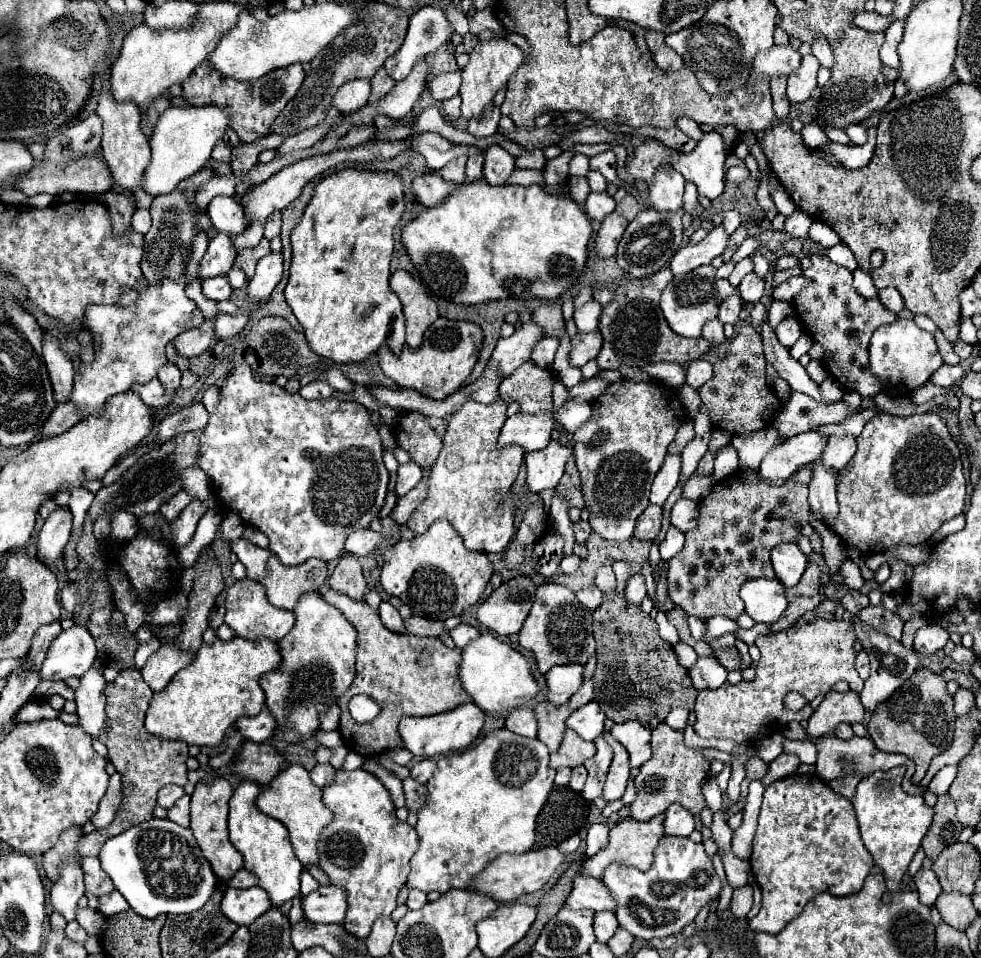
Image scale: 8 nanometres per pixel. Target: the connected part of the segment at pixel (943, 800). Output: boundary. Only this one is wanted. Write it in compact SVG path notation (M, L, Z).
M949 794L939 796L933 810L935 810L935 816L933 816L931 828L927 830L927 834L923 838L923 850L925 850L927 858L931 858L931 860L935 860L943 852L945 846L951 846L953 842L957 842L959 834L963 830L963 826L955 818L955 806L953 806Z

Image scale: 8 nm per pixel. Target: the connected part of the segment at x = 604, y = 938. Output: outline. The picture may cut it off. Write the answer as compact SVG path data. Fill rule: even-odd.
M607 910L607 912L597 912L595 914L593 928L595 928L595 936L597 936L599 942L609 942L609 938L615 934L619 924L617 924L615 914Z

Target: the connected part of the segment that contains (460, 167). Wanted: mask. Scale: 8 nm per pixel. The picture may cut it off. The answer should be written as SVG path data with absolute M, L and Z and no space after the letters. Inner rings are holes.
M457 158L453 162L449 162L447 166L443 166L439 170L439 174L443 178L447 178L449 182L455 182L455 184L463 184L465 182L465 162L467 158Z

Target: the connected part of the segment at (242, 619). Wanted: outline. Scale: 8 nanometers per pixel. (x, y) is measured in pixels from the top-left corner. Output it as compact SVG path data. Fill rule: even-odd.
M249 578L245 580L237 580L225 594L225 624L229 624L235 630L235 636L247 638L247 640L257 640L259 638L269 638L269 640L281 640L285 634L289 634L289 630L295 624L295 616L291 610L283 610L277 606L271 606L267 596L265 596L265 588L261 586L261 582L253 582Z

